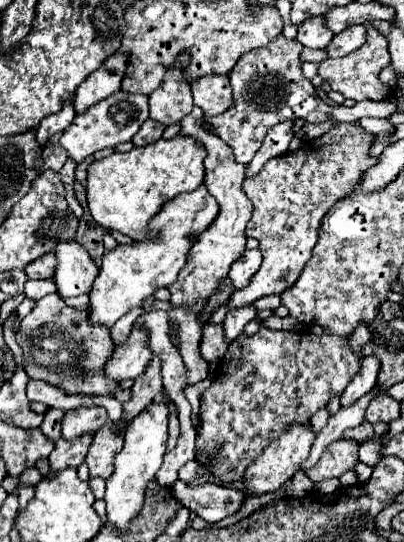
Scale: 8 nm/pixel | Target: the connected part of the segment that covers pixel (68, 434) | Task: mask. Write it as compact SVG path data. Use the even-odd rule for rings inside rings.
M79 407L71 409L63 417L63 431L61 437L67 441L73 441L83 435L95 435L101 427L103 421L107 421L107 409L105 407Z

